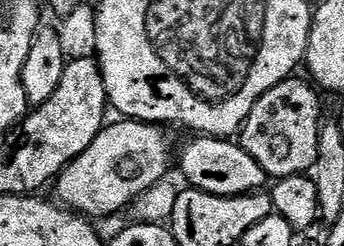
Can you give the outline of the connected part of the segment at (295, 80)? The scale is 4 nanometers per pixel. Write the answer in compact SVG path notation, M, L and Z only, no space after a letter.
M293 76L270 88L270 92L256 101L250 116L238 131L239 146L258 160L269 179L308 174L318 160L318 132L322 125L321 95L315 85L305 82L300 76Z

